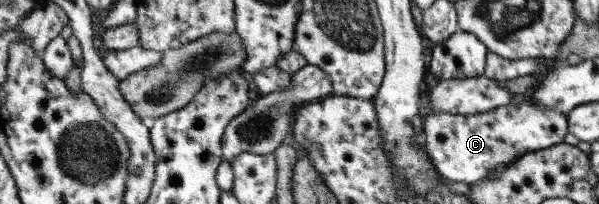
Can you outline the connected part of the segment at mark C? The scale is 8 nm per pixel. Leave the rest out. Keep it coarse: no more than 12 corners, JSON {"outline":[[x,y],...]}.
{"outline":[[529,103],[477,115],[429,110],[437,171],[474,185],[567,134]]}

